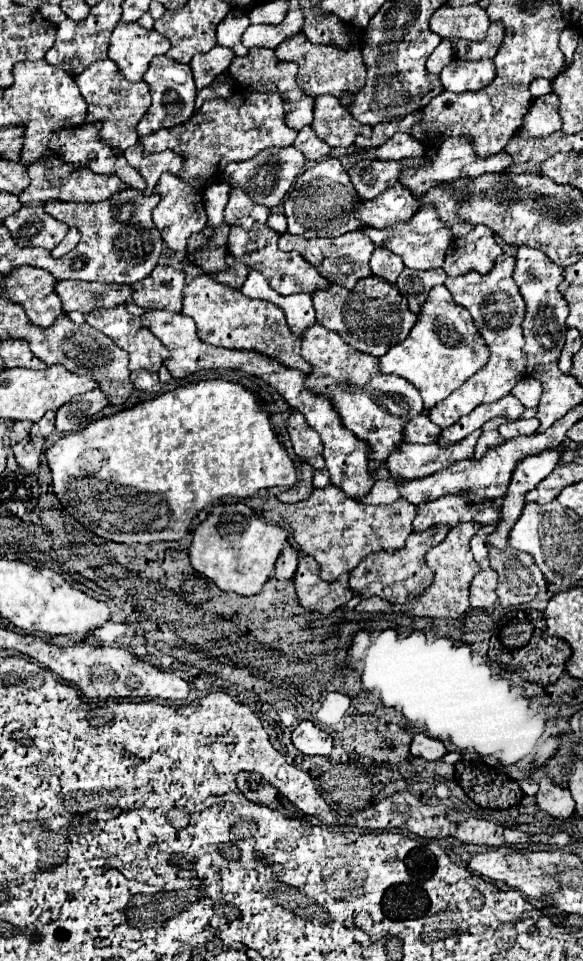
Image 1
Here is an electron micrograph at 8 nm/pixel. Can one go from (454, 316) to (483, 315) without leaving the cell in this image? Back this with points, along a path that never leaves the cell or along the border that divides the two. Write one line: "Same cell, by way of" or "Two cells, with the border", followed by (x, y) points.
Two cells, with the border (480, 370), (489, 362), (488, 345), (480, 334), (480, 329), (474, 324), (474, 319), (470, 312), (454, 302), (450, 291), (444, 285)

